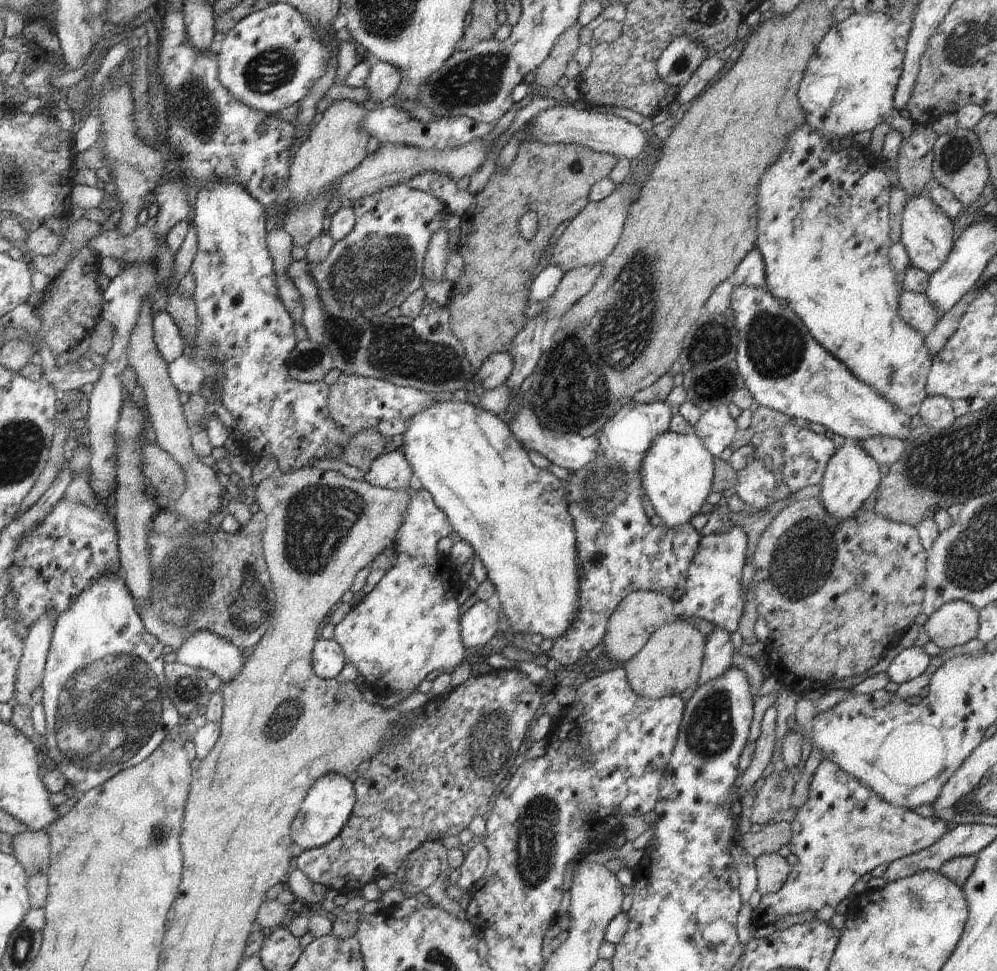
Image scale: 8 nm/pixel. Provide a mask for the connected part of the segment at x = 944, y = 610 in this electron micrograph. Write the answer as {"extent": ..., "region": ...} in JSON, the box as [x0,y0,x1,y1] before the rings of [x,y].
{"extent":[921,601,979,649],"region":[[[952,601],[933,612],[921,630],[943,649],[951,649],[977,638],[979,614],[964,601]]]}

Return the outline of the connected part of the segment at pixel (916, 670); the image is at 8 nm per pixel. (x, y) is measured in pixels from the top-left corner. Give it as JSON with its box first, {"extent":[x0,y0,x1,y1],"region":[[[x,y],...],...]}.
{"extent":[887,646,930,685],"region":[[[912,646],[903,649],[890,663],[887,670],[889,680],[901,685],[926,673],[930,659],[923,647]]]}

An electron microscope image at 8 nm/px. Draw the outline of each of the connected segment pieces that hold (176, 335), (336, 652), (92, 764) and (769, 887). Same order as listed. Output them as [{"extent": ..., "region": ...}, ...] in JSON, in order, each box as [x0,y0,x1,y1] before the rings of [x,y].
[{"extent":[153,311,186,365],"region":[[[160,311],[153,320],[153,339],[168,365],[186,352],[183,348],[183,336],[175,320],[166,311]]]},{"extent":[312,639,346,679],"region":[[[334,639],[315,642],[312,668],[320,678],[335,679],[346,663],[344,651]]]},{"extent":[41,571,184,794],"region":[[[119,571],[108,572],[107,575],[98,577],[87,589],[80,592],[76,600],[73,600],[63,613],[57,616],[51,647],[45,662],[45,676],[41,685],[43,692],[41,703],[45,710],[47,728],[46,743],[43,747],[44,757],[49,757],[56,762],[58,770],[79,794],[84,794],[94,787],[100,786],[120,771],[146,760],[164,742],[166,735],[184,721],[172,704],[166,690],[165,654],[162,653],[164,645],[148,632],[135,608],[133,596],[126,586],[124,576]]]},{"extent":[755,853,791,895],"region":[[[766,853],[755,858],[757,890],[762,895],[778,892],[786,882],[791,867],[778,853]]]}]

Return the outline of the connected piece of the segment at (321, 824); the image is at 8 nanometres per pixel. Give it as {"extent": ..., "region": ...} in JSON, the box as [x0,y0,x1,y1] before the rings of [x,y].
{"extent":[290,773,355,851],"region":[[[326,773],[310,787],[301,804],[300,812],[290,825],[292,842],[296,842],[303,851],[324,846],[340,834],[354,808],[355,792],[351,778],[341,774]]]}

